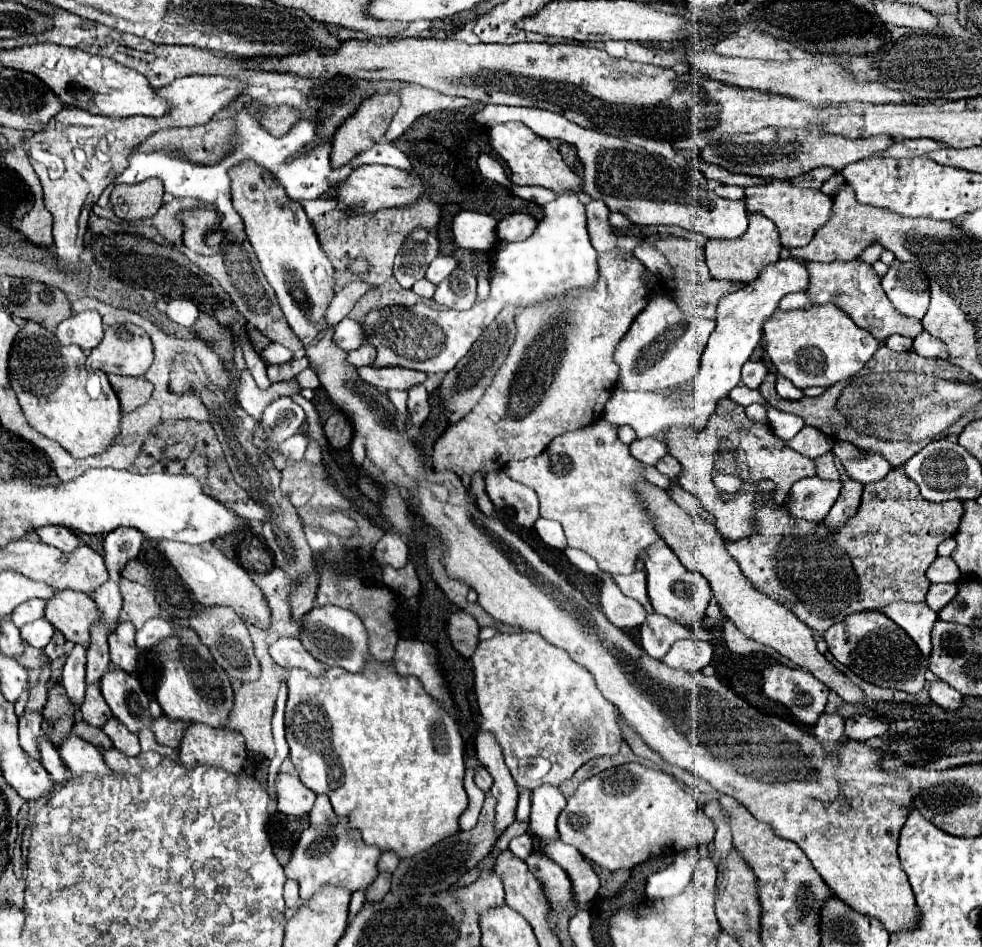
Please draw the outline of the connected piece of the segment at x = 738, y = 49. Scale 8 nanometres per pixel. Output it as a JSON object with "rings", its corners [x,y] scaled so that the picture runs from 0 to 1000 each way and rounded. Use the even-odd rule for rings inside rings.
{"rings":[[[764,34],[762,40],[747,38],[737,40],[727,46],[727,55],[735,59],[754,59],[754,61],[776,61],[776,63],[802,63],[802,53],[794,44],[776,34]]]}

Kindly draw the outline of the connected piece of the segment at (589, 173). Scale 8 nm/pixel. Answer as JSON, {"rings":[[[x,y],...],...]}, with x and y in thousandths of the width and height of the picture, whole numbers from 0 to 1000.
{"rings":[[[497,110],[492,115],[482,121],[482,127],[489,133],[501,134],[517,127],[527,127],[534,129],[536,133],[540,133],[548,144],[557,148],[568,147],[571,150],[585,152],[589,158],[589,167],[595,173],[595,194],[593,194],[593,203],[601,209],[613,211],[621,224],[631,224],[635,226],[642,234],[652,237],[652,239],[692,239],[711,247],[717,247],[721,251],[752,251],[758,247],[758,243],[762,241],[762,230],[760,230],[760,213],[756,211],[741,211],[741,209],[733,209],[727,205],[727,201],[719,201],[719,188],[717,184],[713,184],[707,177],[697,177],[692,173],[688,173],[686,169],[668,165],[658,161],[652,154],[646,154],[633,146],[627,144],[615,144],[607,137],[597,137],[587,133],[585,129],[578,129],[572,120],[566,118],[558,118],[558,116],[550,116],[550,114],[521,114],[521,112]]]}

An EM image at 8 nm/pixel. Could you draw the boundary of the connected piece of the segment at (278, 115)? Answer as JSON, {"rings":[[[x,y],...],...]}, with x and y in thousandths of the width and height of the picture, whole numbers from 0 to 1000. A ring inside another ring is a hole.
{"rings":[[[283,114],[283,116],[273,116],[269,122],[267,122],[267,131],[269,135],[279,141],[279,144],[285,144],[285,141],[291,141],[295,137],[295,133],[301,129],[301,122],[303,118],[297,116],[297,114]]]}

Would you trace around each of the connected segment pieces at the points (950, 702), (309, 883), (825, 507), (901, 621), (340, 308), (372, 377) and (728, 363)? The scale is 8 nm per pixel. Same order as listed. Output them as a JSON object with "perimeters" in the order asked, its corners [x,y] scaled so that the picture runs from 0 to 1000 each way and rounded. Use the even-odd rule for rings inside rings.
{"perimeters":[[[[955,718],[947,724],[947,737],[951,743],[959,746],[961,750],[969,750],[969,752],[978,750],[982,746],[982,735],[959,718]]],[[[332,838],[322,841],[322,849],[314,862],[316,872],[312,879],[308,879],[297,908],[289,917],[293,927],[303,929],[305,948],[314,950],[330,933],[344,933],[360,942],[379,933],[385,925],[385,908],[389,898],[385,893],[373,893],[367,879],[354,872],[354,864],[340,860]]],[[[837,505],[813,507],[802,522],[802,539],[807,547],[837,551],[839,545],[849,534],[855,515],[857,515],[855,507],[837,507]]],[[[908,636],[904,640],[898,640],[896,646],[916,663],[921,663],[941,693],[947,691],[947,665],[953,657],[951,644],[947,644],[941,636]]],[[[363,296],[363,298],[358,298],[358,300],[354,300],[352,304],[348,304],[346,308],[342,308],[342,313],[340,313],[340,317],[338,317],[338,321],[336,321],[334,329],[332,329],[332,338],[334,338],[336,342],[344,342],[348,336],[354,334],[354,329],[360,325],[360,321],[363,321],[375,306],[379,306],[379,300]]],[[[369,386],[365,389],[365,395],[371,403],[383,408],[385,412],[415,412],[424,405],[430,405],[434,401],[432,393],[426,391],[415,391],[415,389],[377,389]]],[[[809,272],[792,275],[790,279],[780,281],[768,298],[760,300],[758,304],[754,304],[754,306],[749,306],[749,308],[745,308],[745,310],[741,310],[741,313],[737,313],[733,317],[729,346],[723,353],[721,365],[719,365],[715,382],[713,382],[713,391],[707,397],[703,410],[697,412],[697,408],[692,408],[695,414],[686,414],[688,410],[684,410],[684,412],[670,412],[670,414],[652,414],[652,412],[646,414],[646,412],[631,412],[631,410],[627,410],[627,412],[623,412],[623,418],[621,418],[619,427],[615,429],[613,441],[623,446],[623,448],[627,448],[627,450],[642,450],[648,456],[650,465],[654,465],[654,463],[668,463],[668,465],[672,465],[676,469],[680,465],[678,456],[684,454],[684,452],[705,452],[707,456],[717,454],[717,450],[721,448],[721,441],[727,437],[733,420],[739,420],[741,414],[754,403],[754,389],[764,378],[764,374],[768,372],[772,361],[776,359],[778,340],[792,327],[794,315],[800,313],[802,308],[819,308],[821,300],[823,300],[823,287],[821,287],[819,279],[811,277]]]]}

